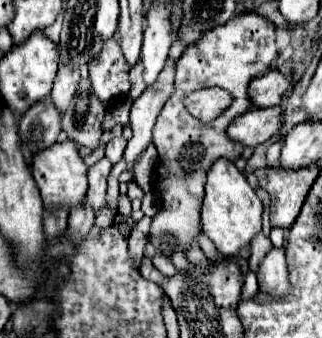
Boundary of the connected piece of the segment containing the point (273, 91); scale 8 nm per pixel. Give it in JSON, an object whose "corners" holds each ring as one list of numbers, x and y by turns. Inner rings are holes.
{"corners":[[271,70,265,76,253,78,249,84,249,98,253,106,257,108,267,108,267,106,277,106,287,90,291,90,293,82,279,70]]}

